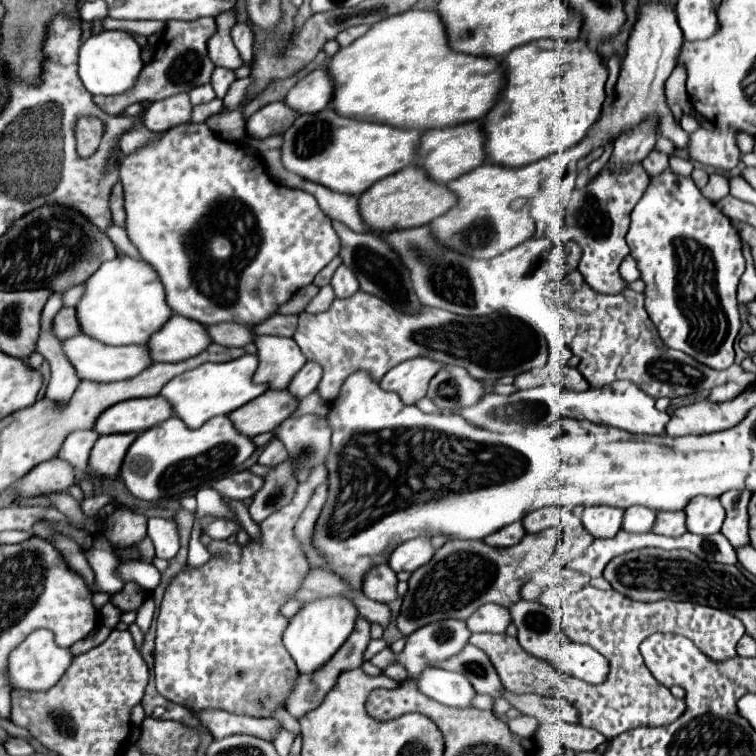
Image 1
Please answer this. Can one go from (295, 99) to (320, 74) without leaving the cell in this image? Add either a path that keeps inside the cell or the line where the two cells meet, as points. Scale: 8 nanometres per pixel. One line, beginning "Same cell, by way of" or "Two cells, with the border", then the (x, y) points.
Same cell, by way of (313, 93)

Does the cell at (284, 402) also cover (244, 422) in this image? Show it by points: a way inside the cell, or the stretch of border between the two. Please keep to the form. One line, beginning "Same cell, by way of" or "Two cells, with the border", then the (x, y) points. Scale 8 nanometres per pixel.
Same cell, by way of (265, 416)

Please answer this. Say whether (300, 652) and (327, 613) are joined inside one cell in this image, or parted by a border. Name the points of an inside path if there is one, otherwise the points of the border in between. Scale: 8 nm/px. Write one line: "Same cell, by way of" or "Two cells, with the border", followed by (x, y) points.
Same cell, by way of (307, 631)

